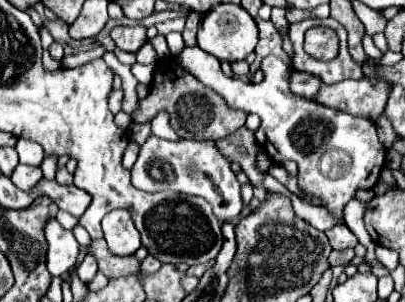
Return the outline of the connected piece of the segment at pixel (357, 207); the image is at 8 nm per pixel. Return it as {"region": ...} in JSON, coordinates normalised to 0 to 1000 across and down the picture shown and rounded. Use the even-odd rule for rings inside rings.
{"region":[[[867,662],[867,669],[852,682],[852,742],[857,742],[862,762],[881,781],[881,795],[906,821],[904,864],[911,874],[916,874],[916,864],[923,864],[923,874],[933,874],[948,887],[928,854],[926,801],[916,801],[916,781],[906,775],[901,748],[896,748],[896,702],[906,695],[906,682],[911,682],[911,662]]]}

